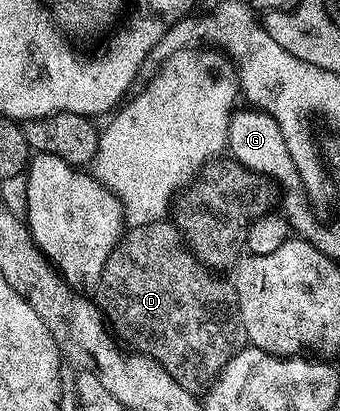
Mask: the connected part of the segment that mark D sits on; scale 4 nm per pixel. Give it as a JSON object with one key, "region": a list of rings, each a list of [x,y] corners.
{"region":[[[173,220],[153,221],[140,227],[129,227],[123,232],[118,246],[104,263],[104,271],[96,286],[96,304],[109,328],[127,346],[160,362],[168,375],[172,375],[172,379],[181,385],[205,386],[213,382],[222,368],[248,345],[233,284],[229,280],[221,281],[218,277],[221,276],[207,269],[196,260],[193,253],[184,248],[183,239]]]}

